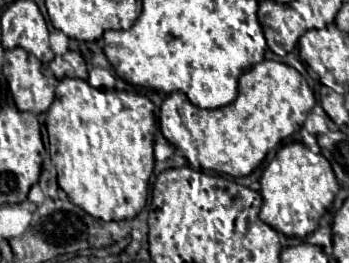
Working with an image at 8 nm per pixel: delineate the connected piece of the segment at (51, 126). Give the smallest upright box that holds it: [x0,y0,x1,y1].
[45,79,155,221]

